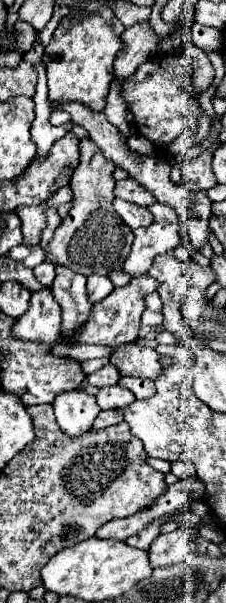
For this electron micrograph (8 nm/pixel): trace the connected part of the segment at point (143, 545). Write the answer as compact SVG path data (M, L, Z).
M166 516L166 518L160 518L160 520L156 520L156 522L152 522L152 524L150 524L148 528L144 528L140 534L130 536L130 538L126 540L126 544L128 544L128 546L134 546L134 548L140 548L140 550L148 550L150 544L152 544L152 540L156 540L156 536L158 536L158 532L160 532L160 526L162 526L166 520L168 520L168 516Z

